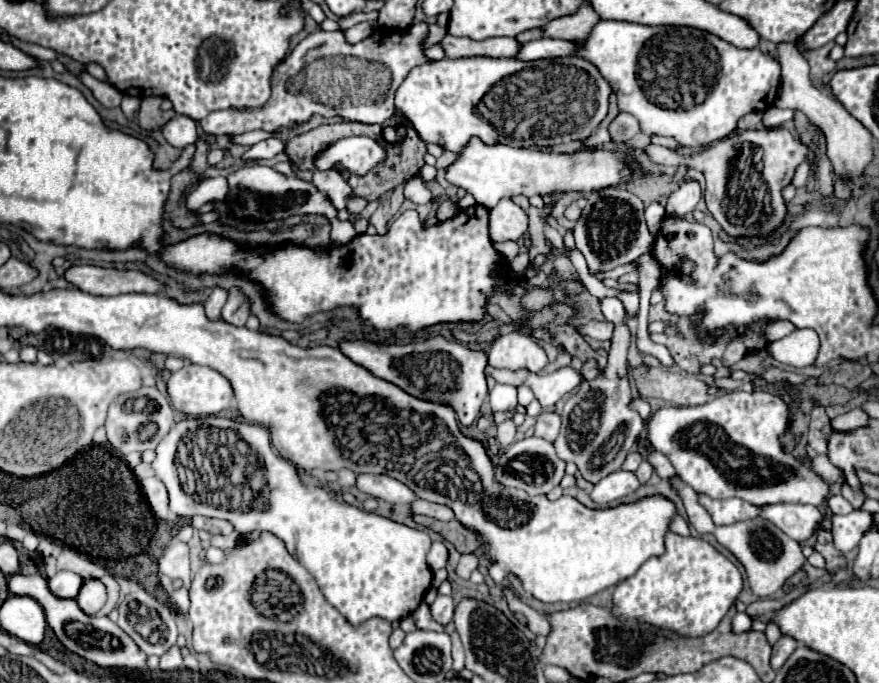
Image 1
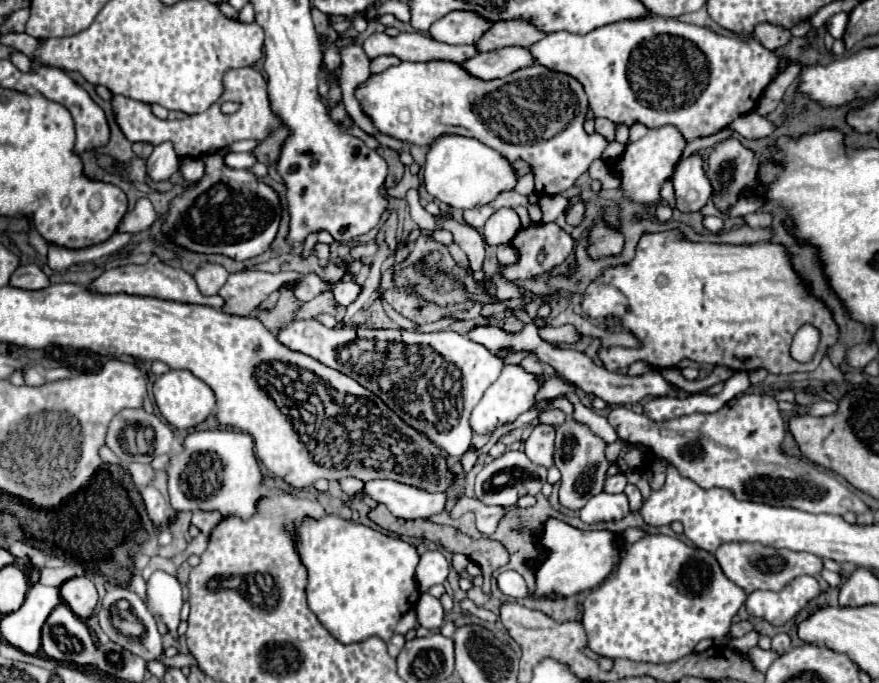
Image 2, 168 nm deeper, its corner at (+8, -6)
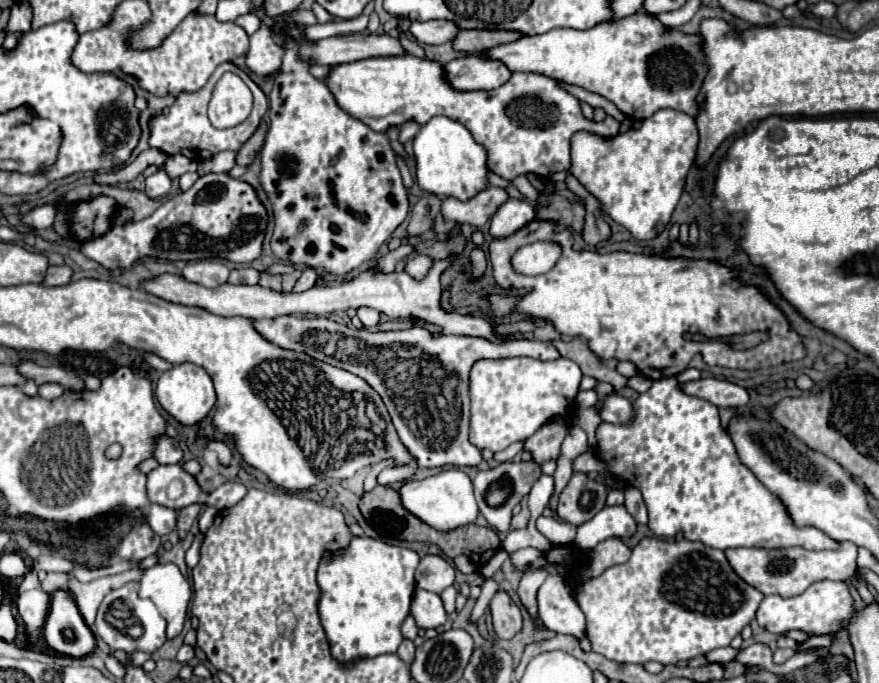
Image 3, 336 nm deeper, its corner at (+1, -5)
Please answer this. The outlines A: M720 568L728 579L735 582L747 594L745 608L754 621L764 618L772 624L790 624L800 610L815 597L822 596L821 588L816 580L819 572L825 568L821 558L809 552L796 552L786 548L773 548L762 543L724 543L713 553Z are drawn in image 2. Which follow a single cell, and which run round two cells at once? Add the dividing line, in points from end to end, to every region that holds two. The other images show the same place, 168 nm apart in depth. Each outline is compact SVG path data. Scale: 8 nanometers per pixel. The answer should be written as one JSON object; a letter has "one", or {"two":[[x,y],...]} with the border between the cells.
{"A":{"two":[[815,577],[808,574],[797,575],[779,590],[755,589],[747,595]]}}

